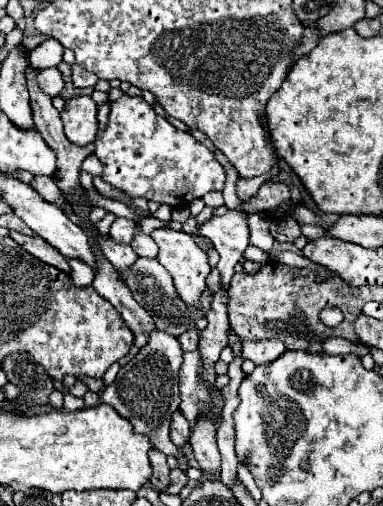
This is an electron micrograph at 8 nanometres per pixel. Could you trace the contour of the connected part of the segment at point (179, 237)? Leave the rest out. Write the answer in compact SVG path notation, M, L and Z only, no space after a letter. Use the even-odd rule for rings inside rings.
M157 228L151 232L151 238L157 242L159 246L159 254L157 254L157 262L161 266L165 266L169 270L169 274L173 276L177 294L181 296L181 300L185 300L189 306L195 306L197 310L201 310L201 290L205 288L205 278L209 274L209 262L207 262L207 254L197 246L197 242L193 240L193 236L185 234L185 232L175 232L171 228Z

